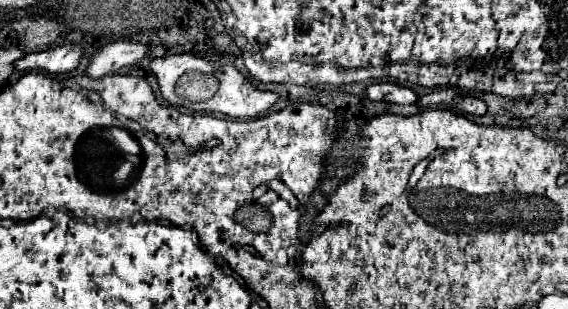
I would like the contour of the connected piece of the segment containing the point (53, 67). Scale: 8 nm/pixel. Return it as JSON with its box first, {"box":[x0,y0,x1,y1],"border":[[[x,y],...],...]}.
{"box":[17,44,81,74],"border":[[[65,44],[65,46],[57,46],[45,52],[33,52],[27,54],[25,58],[21,58],[17,62],[19,70],[41,70],[47,74],[63,74],[63,72],[71,72],[79,66],[81,60],[81,48],[73,46],[73,44]]]}

